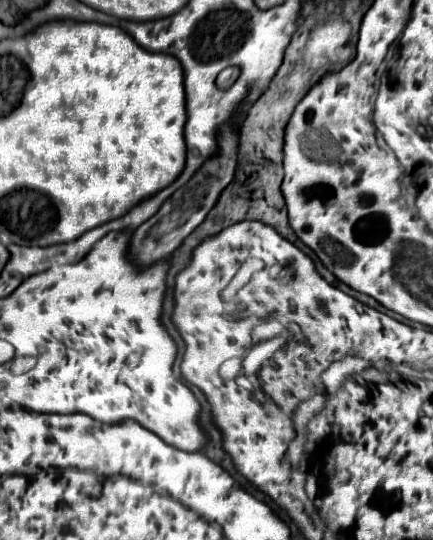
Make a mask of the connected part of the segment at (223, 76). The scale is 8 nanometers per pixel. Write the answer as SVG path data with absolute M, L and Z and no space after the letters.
M224 69L224 71L218 75L216 85L218 85L220 89L228 89L228 87L238 79L238 75L240 75L238 69Z

